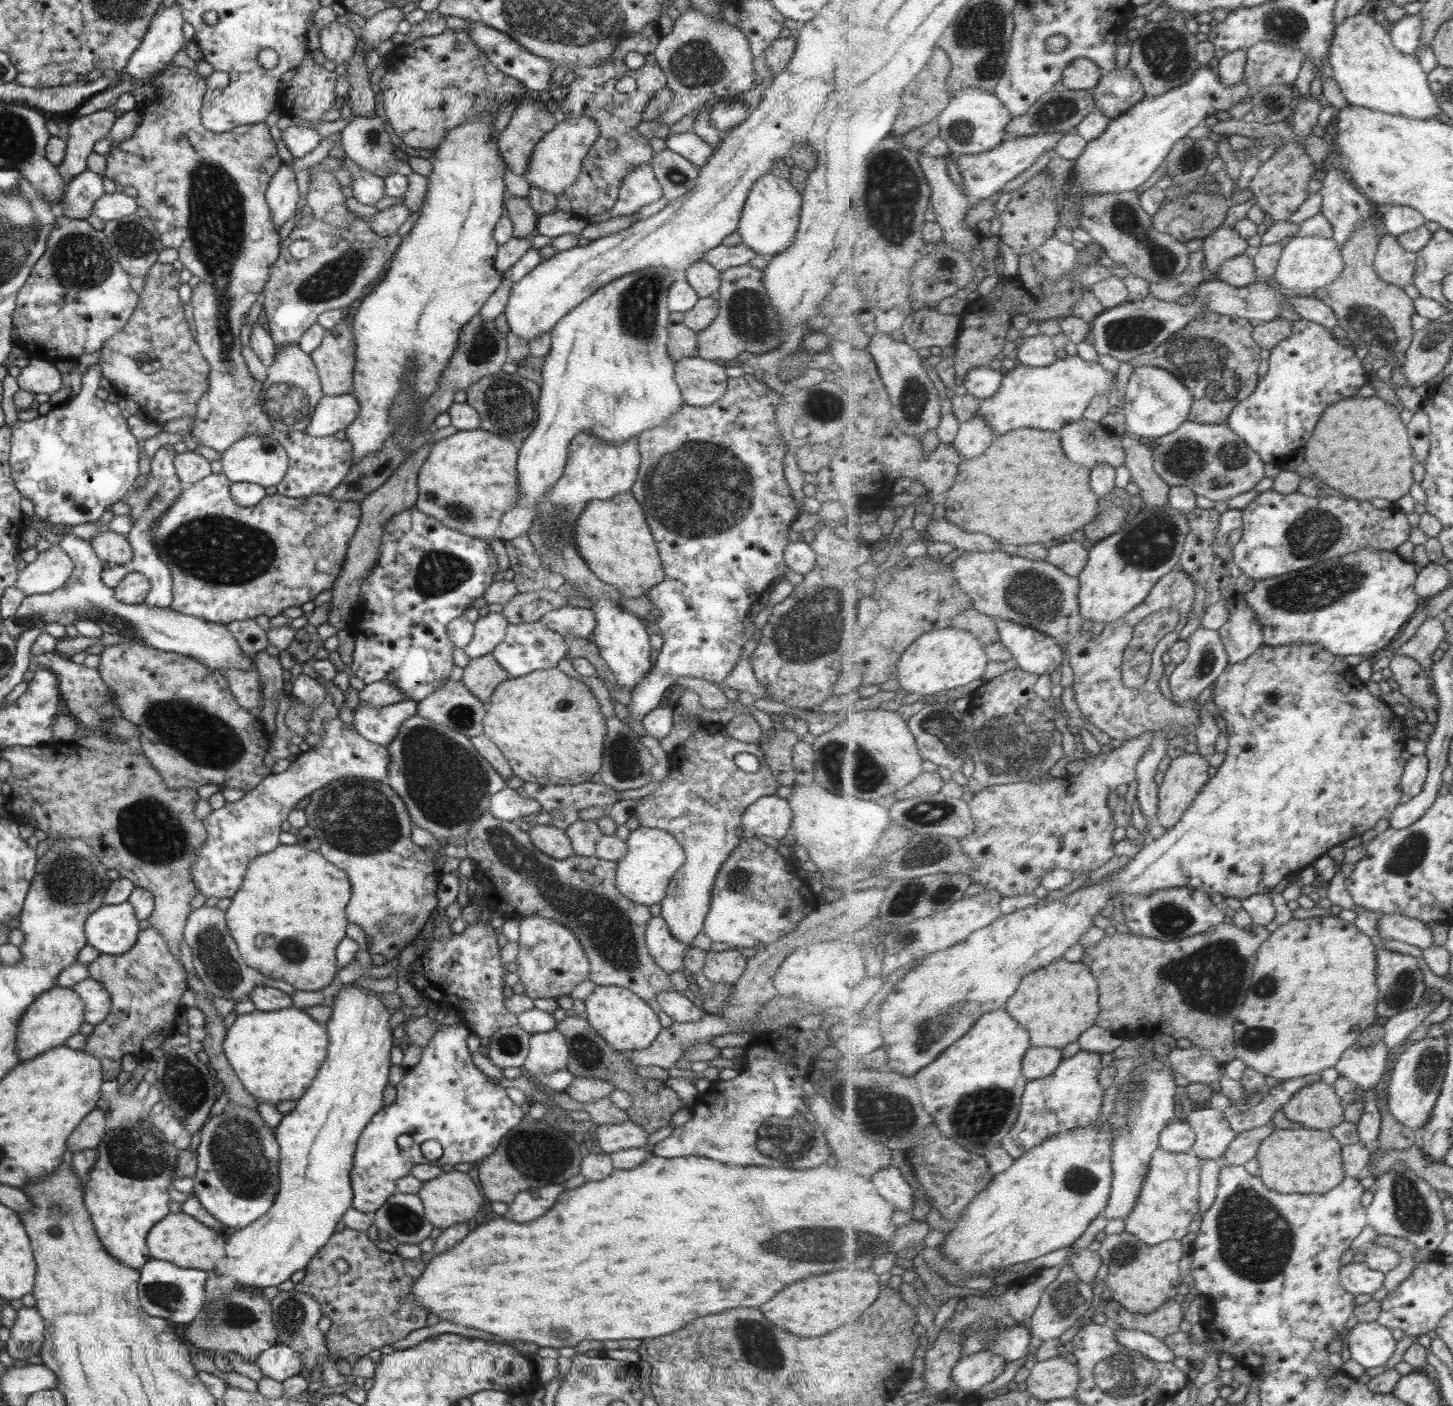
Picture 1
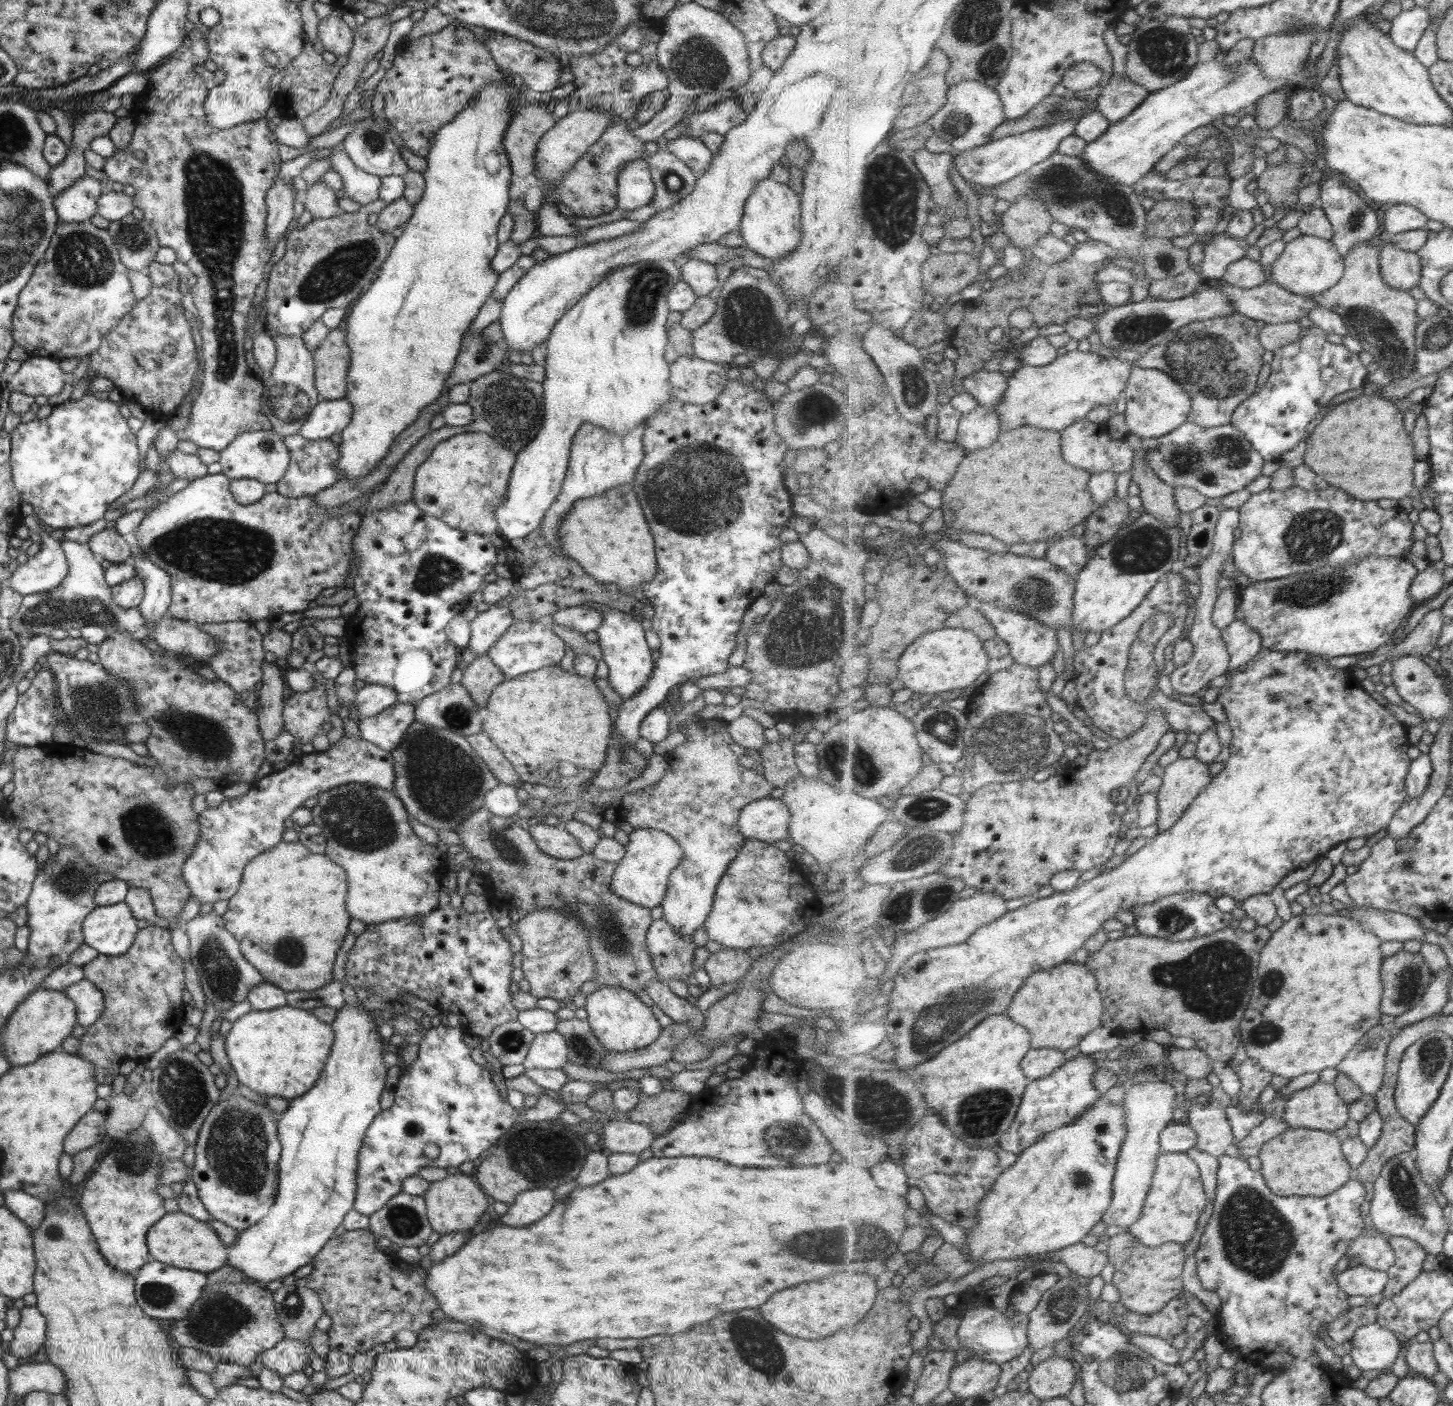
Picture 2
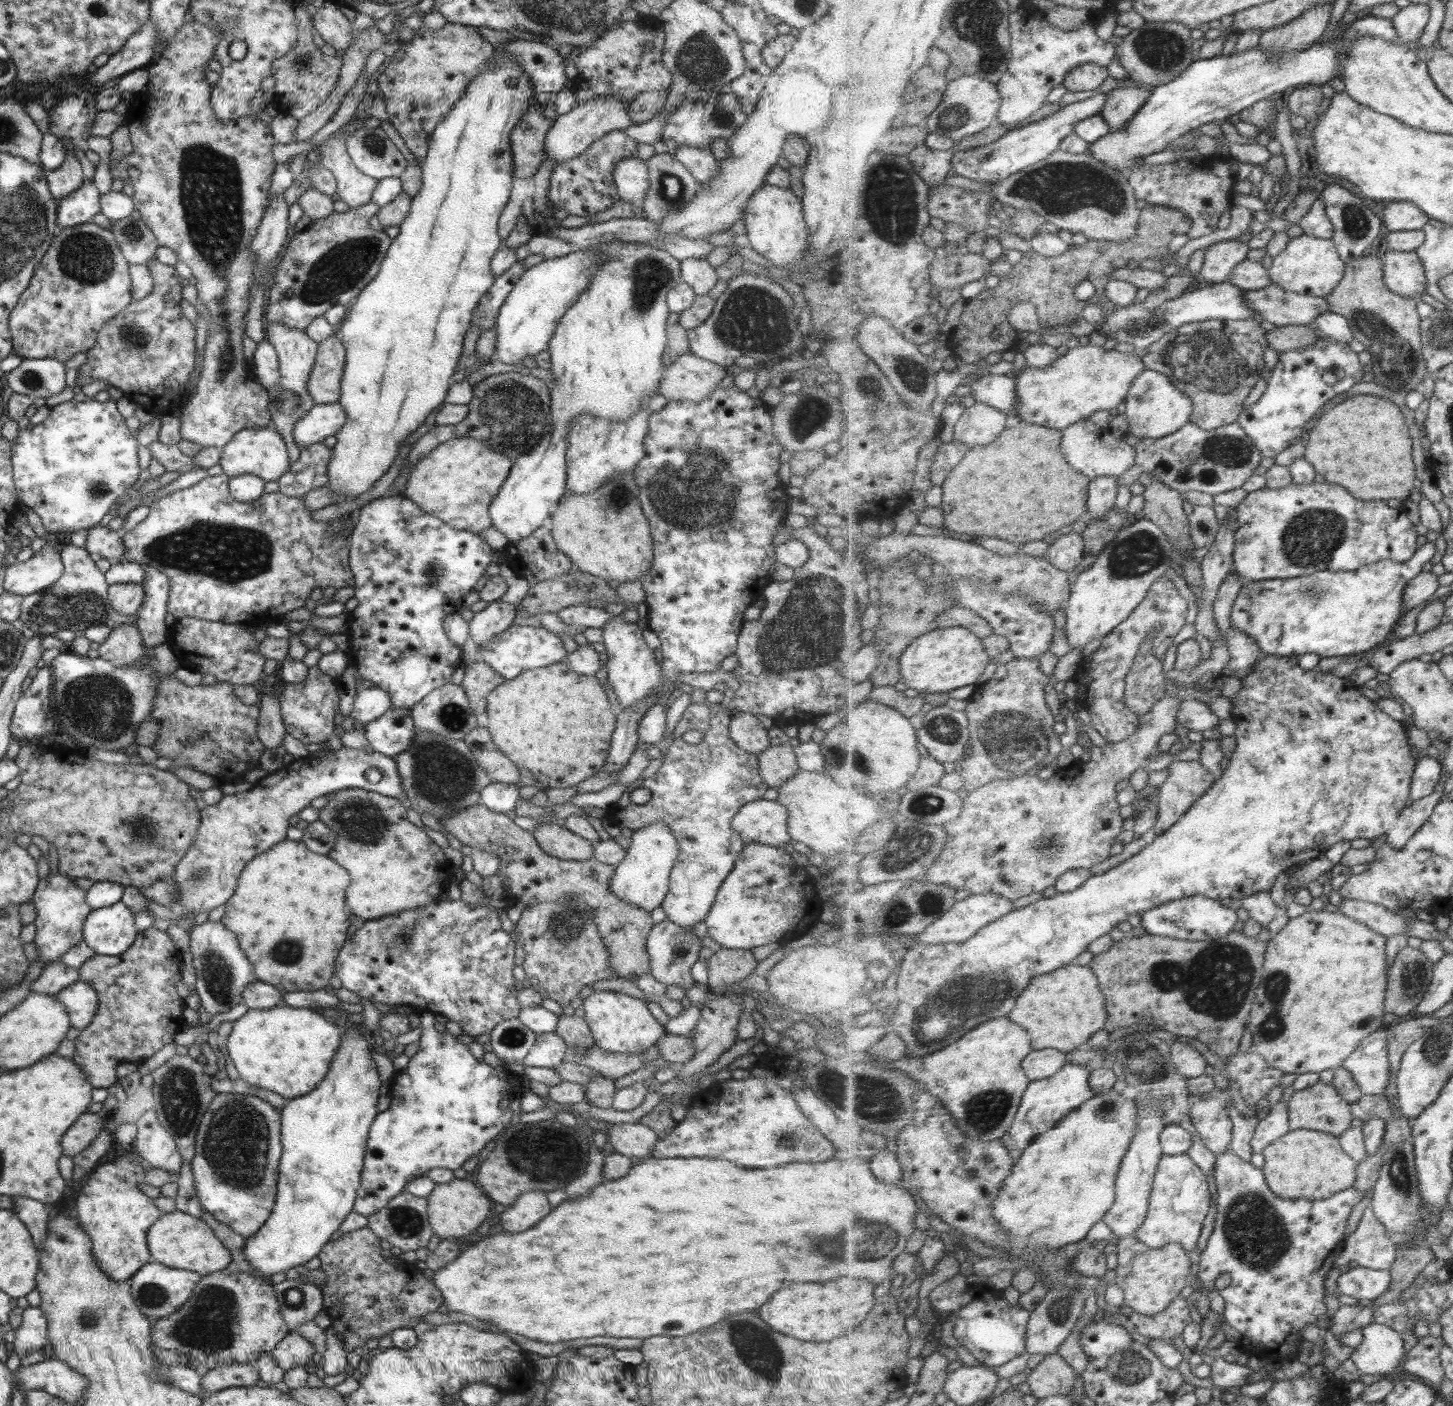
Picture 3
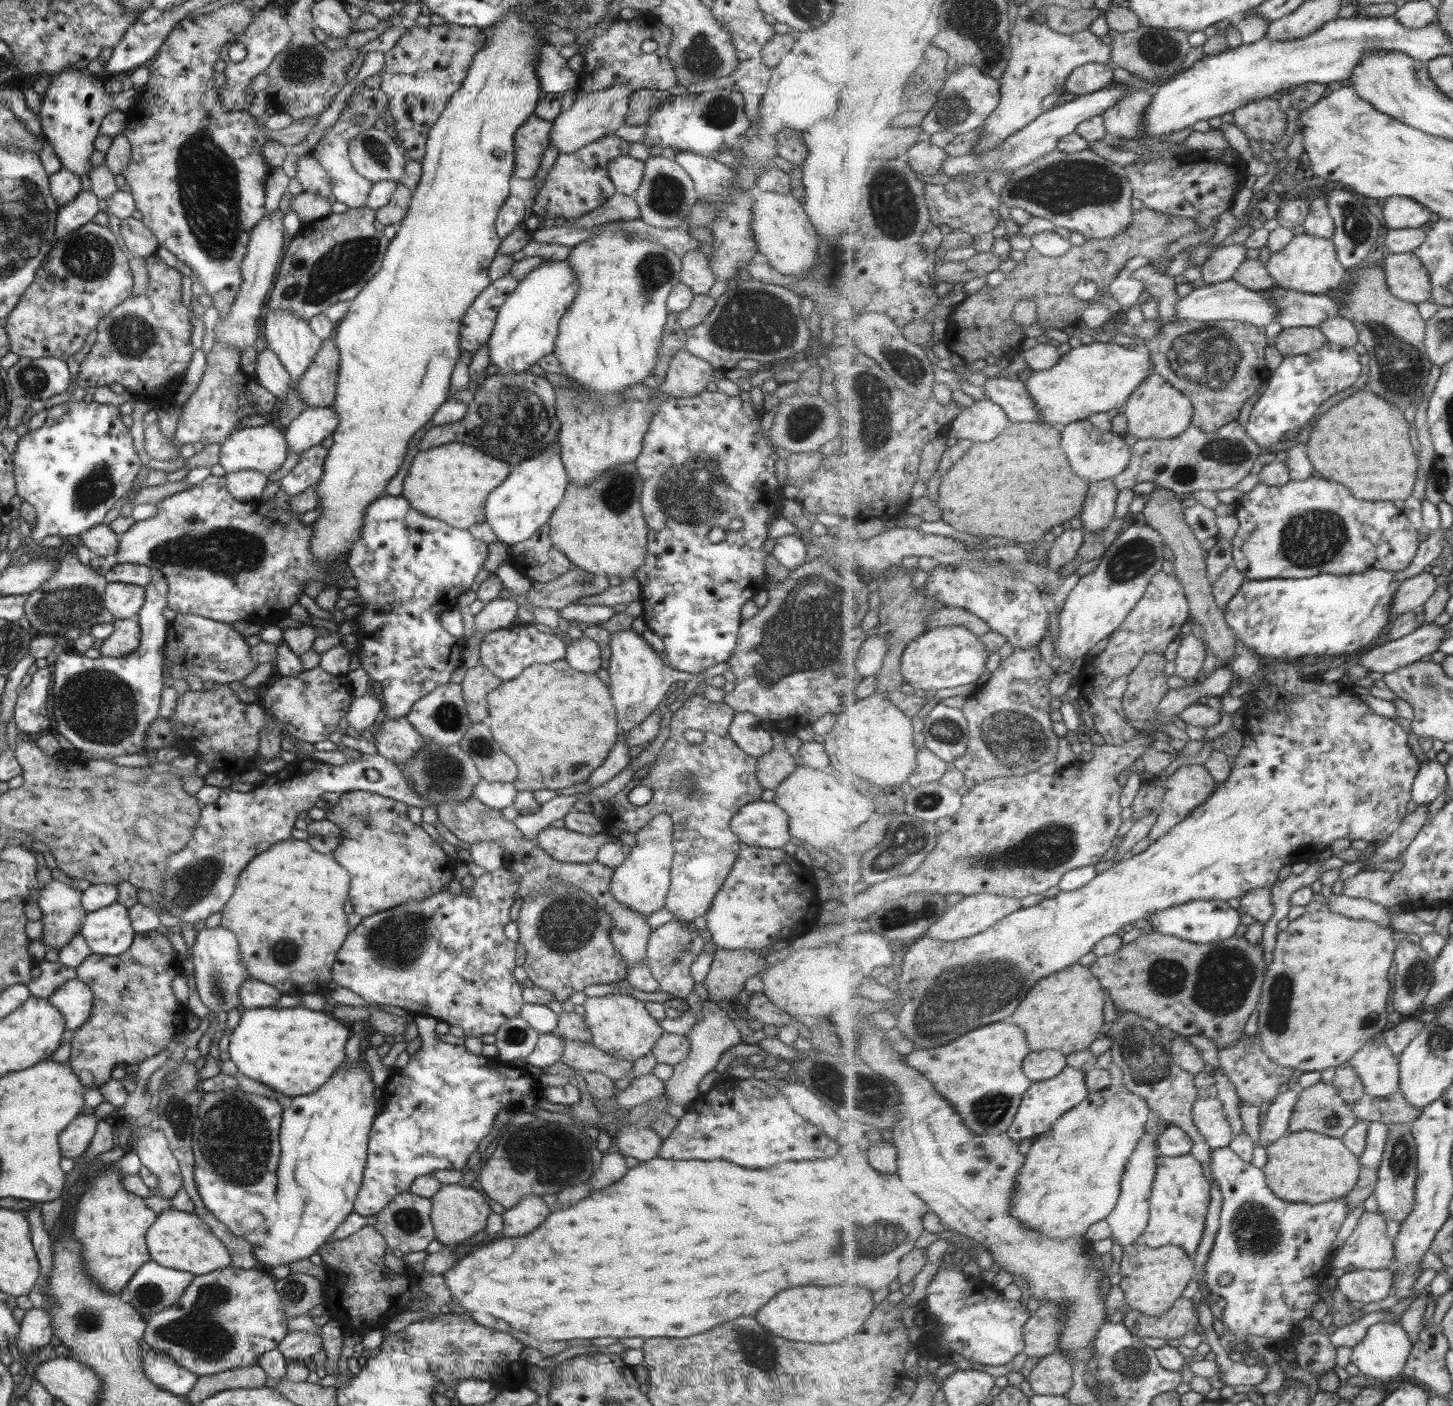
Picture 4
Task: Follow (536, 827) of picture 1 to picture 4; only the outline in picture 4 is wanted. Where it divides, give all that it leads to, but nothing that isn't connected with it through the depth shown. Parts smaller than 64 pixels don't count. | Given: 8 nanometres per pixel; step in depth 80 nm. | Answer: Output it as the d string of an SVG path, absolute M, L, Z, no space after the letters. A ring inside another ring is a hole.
M547 826L536 834L536 844L557 862L590 863L595 861L598 848L609 841L603 832L587 836Z

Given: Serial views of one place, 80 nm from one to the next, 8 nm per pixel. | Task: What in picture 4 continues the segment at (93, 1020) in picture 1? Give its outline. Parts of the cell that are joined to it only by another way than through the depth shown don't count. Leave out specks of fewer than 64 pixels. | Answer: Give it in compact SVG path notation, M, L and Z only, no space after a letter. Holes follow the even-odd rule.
M72 978L59 986L46 1000L55 1010L59 1010L65 1030L75 1031L89 1019L93 996L89 987Z

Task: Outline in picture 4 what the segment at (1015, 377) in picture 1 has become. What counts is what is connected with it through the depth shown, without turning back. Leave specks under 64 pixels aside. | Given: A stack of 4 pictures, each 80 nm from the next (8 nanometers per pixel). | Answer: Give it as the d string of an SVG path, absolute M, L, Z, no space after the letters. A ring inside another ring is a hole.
M1093 342L1070 349L1053 369L1030 371L1023 381L1034 398L1036 407L1040 410L1040 420L1062 428L1073 422L1087 420L1091 415L1125 406L1135 389L1153 373L1155 372L1150 351L1145 347L1126 346L1115 342Z

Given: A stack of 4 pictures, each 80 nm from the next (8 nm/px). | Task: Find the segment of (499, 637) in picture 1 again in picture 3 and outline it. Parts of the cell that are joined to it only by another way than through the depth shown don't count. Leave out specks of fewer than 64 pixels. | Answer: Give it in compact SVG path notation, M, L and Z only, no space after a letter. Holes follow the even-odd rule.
M495 601L479 612L468 622L468 637L480 648L493 641L493 637L511 626L515 618L515 606Z

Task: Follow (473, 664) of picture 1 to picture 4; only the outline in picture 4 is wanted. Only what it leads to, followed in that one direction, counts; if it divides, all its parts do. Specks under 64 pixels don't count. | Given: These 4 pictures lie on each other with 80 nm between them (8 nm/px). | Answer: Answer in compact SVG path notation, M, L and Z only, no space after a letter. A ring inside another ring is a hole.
M479 664L468 668L460 686L462 699L472 723L484 722L487 719L486 696L496 686L500 686L502 680L491 674L484 666Z

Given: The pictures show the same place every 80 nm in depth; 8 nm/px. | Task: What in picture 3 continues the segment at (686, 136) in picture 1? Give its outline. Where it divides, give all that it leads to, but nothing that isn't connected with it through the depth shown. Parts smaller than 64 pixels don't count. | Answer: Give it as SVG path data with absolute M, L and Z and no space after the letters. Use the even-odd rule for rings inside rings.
M670 145L671 154L698 184L707 182L717 174L718 162L709 149L695 148L689 145Z

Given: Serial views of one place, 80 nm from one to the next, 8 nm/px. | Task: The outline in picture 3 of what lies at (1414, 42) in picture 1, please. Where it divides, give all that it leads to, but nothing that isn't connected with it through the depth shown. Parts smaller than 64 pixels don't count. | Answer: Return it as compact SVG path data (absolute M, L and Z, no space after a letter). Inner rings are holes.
M1410 3L1394 16L1393 23L1399 30L1399 37L1405 43L1413 43L1421 38L1425 26L1429 24L1429 16L1431 16L1431 10L1427 3Z

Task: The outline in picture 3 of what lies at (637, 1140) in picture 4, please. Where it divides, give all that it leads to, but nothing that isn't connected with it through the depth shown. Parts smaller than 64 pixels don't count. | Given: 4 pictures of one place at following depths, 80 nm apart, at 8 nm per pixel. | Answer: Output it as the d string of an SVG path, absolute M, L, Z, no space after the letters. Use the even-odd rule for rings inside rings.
M638 1123L611 1124L606 1140L610 1151L630 1158L648 1158L657 1141L658 1138L649 1128Z

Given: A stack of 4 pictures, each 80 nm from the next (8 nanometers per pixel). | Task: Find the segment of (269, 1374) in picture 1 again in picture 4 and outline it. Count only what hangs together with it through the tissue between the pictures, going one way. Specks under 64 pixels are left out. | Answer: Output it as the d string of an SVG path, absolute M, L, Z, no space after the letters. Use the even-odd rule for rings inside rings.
M308 1330L288 1331L276 1349L286 1363L306 1362L322 1348L321 1341L320 1334L315 1335Z

